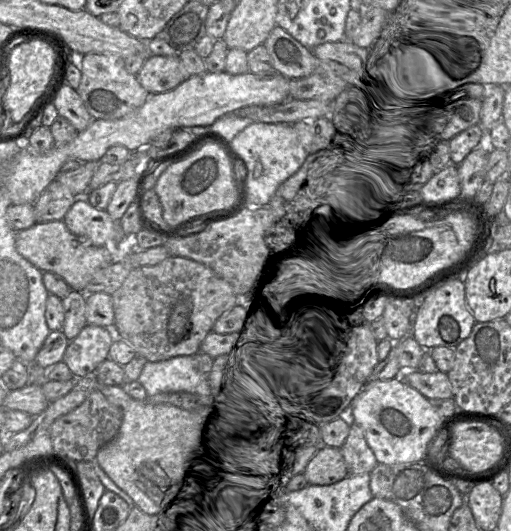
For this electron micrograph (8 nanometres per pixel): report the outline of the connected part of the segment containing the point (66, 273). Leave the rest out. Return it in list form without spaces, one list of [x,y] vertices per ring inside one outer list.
[[[63,220],[36,223],[28,229],[16,232],[17,252],[40,271],[50,271],[61,276],[72,290],[84,292],[93,274],[114,262],[113,253],[104,246],[83,245],[69,231]]]

